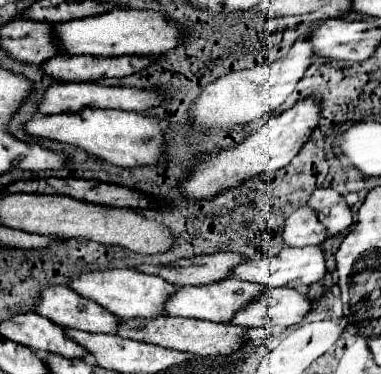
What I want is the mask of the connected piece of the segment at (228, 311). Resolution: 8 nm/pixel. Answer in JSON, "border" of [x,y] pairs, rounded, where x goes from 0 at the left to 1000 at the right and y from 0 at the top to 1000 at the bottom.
{"border":[[[588,743],[577,754],[556,754],[546,765],[462,765],[457,786],[446,786],[430,807],[430,840],[441,845],[488,845],[488,850],[520,850],[520,856],[551,856],[551,861],[593,861],[609,850],[609,840],[651,813],[656,802],[677,797],[698,770],[672,765],[656,754],[635,754],[625,743]]]}

